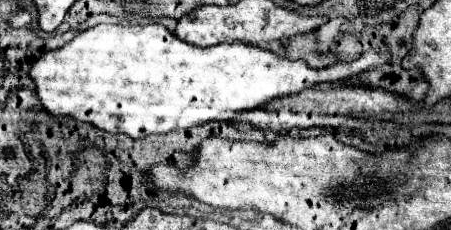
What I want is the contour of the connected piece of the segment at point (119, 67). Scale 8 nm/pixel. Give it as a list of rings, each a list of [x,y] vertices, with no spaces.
[[[160,23],[136,27],[96,25],[64,47],[44,53],[32,65],[30,77],[36,81],[40,103],[50,115],[70,115],[108,133],[124,133],[138,139],[220,119],[240,119],[250,127],[272,131],[312,127],[314,123],[298,123],[298,113],[278,117],[278,113],[270,113],[264,107],[292,93],[356,77],[372,67],[390,63],[390,59],[390,45],[382,41],[380,47],[364,51],[354,61],[340,59],[328,67],[314,69],[304,59],[290,61],[270,49],[242,41],[196,47]]]

